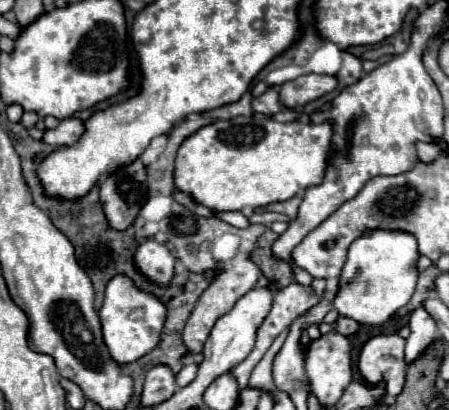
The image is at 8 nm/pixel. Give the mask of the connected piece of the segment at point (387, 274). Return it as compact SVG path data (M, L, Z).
M367 231L349 247L345 267L339 277L339 297L335 309L341 317L351 317L361 325L381 325L397 309L409 303L417 285L417 241L403 231Z

